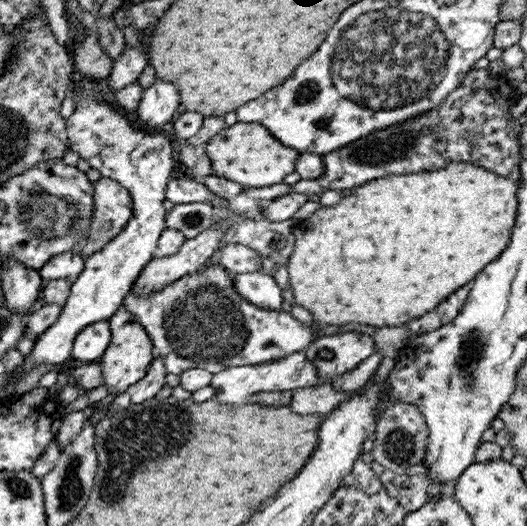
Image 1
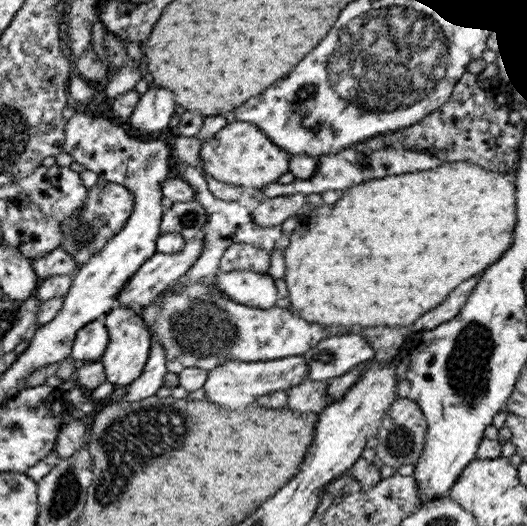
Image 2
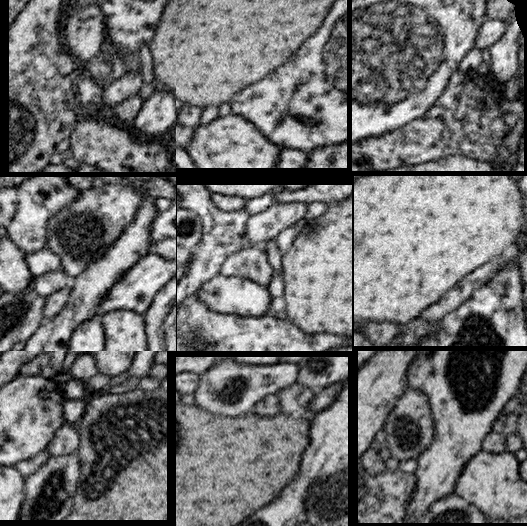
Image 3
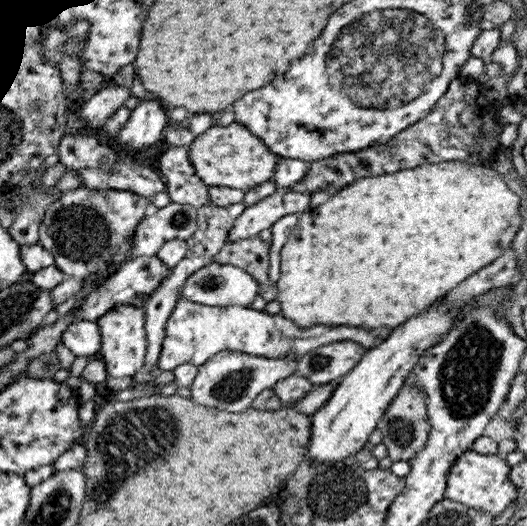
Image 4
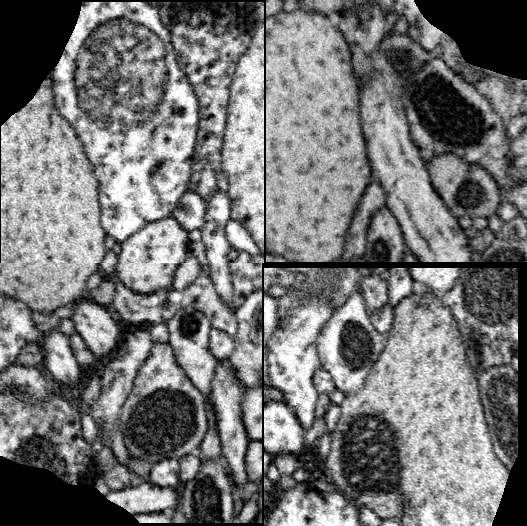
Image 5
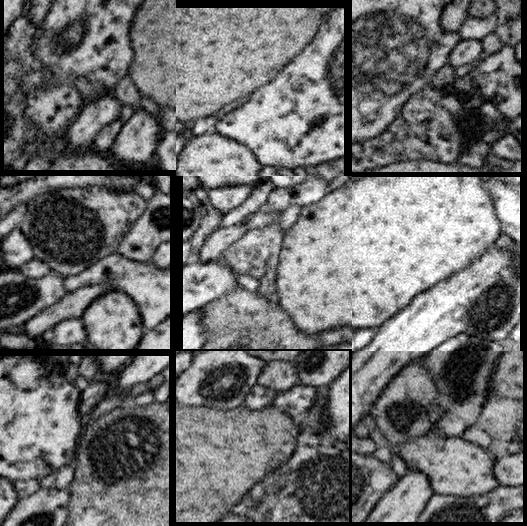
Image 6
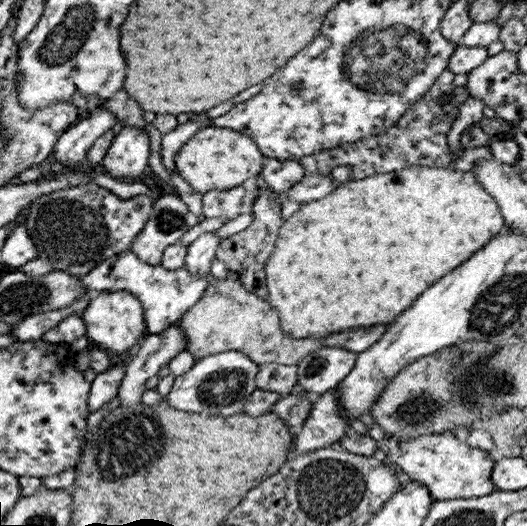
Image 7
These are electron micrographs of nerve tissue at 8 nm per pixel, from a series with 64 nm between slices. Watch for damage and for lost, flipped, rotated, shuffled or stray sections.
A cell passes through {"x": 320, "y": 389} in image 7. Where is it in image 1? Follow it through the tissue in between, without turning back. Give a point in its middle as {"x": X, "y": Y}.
{"x": 332, "y": 356}

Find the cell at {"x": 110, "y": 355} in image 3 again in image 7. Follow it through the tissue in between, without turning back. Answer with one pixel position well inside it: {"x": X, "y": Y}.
{"x": 115, "y": 321}

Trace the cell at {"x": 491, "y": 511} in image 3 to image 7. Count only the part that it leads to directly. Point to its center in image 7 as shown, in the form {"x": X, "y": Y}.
{"x": 451, "y": 470}

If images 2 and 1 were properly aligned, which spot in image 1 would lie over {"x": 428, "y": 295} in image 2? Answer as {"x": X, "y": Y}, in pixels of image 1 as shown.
{"x": 428, "y": 295}

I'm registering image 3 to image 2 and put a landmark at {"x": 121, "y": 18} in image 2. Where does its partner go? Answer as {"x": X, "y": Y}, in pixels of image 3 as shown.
{"x": 130, "y": 14}

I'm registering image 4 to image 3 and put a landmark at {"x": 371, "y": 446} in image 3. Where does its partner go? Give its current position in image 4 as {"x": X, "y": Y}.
{"x": 364, "y": 450}

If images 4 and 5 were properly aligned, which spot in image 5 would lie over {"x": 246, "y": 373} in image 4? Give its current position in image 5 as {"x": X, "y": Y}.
{"x": 349, "y": 325}

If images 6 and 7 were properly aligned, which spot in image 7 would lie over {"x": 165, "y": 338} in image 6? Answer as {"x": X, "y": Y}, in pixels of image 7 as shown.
{"x": 171, "y": 340}

